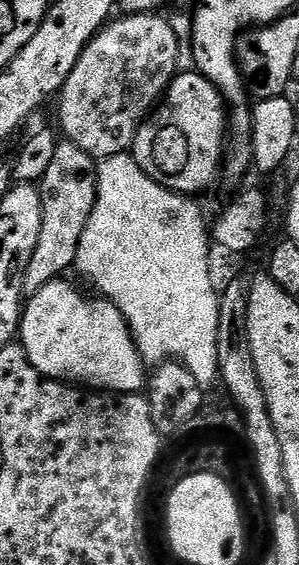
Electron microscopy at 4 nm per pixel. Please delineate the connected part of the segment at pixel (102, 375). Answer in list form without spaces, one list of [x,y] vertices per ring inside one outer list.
[[[59,278],[48,282],[48,286],[25,301],[20,343],[32,366],[48,378],[90,390],[111,394],[141,393],[148,372],[121,310],[105,298],[89,300],[68,281]]]

